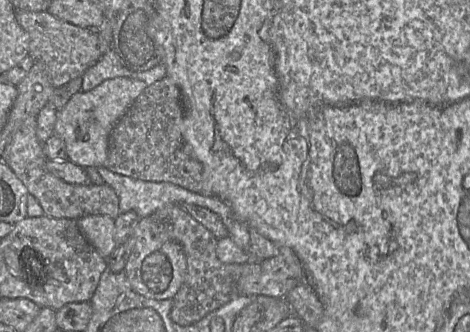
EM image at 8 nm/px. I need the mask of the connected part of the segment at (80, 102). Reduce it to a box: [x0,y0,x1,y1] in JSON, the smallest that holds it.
[54,77,147,169]

